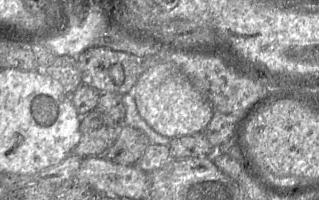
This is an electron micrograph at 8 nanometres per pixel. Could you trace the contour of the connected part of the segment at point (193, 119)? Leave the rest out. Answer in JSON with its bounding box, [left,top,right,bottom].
[133,62,213,138]

